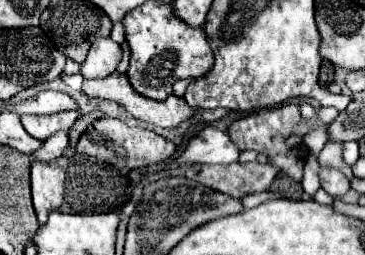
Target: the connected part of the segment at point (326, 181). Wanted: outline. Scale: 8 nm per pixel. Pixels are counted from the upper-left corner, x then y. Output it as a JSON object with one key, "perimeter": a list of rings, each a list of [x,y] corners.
{"perimeter":[[[331,166],[319,168],[319,180],[321,180],[321,188],[333,198],[341,198],[349,190],[349,180],[345,178],[345,174]]]}

